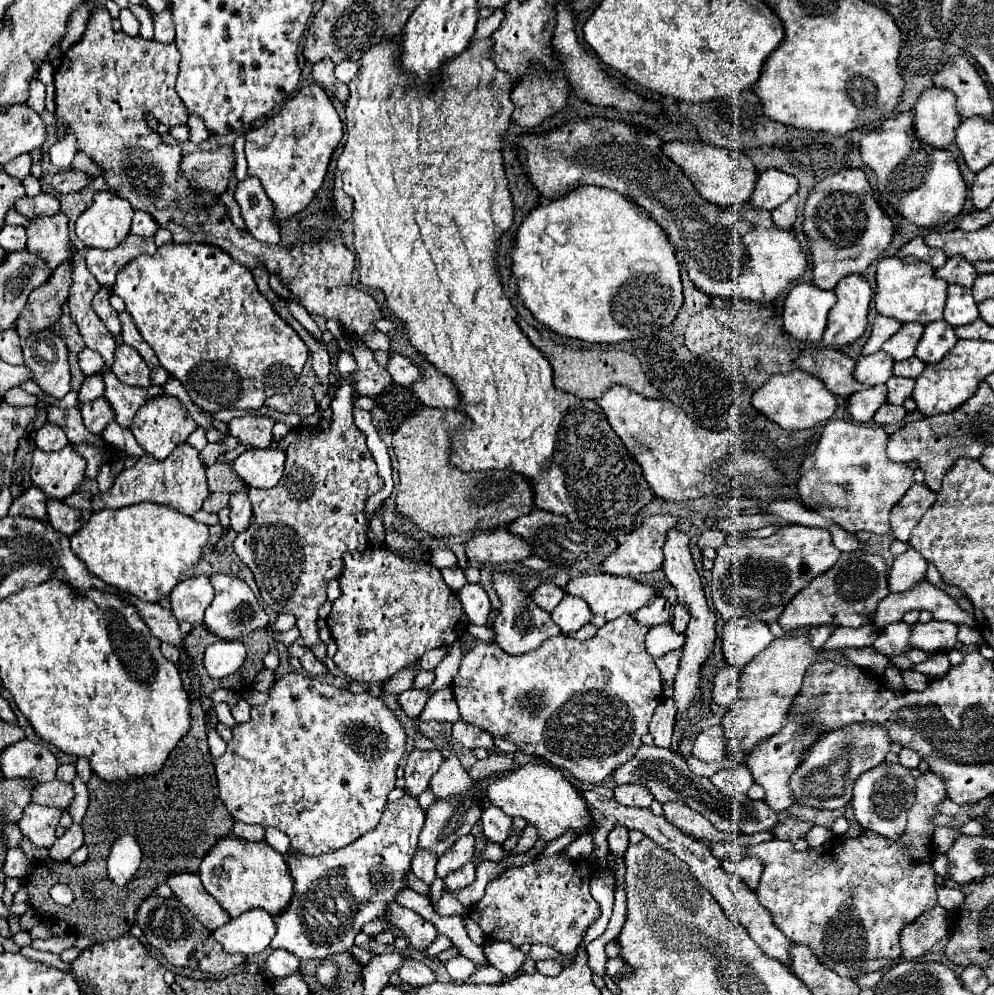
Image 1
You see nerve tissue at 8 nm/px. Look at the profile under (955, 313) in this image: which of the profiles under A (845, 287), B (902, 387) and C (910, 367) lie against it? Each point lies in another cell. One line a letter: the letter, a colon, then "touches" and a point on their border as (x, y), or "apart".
A: apart
B: apart
C: apart

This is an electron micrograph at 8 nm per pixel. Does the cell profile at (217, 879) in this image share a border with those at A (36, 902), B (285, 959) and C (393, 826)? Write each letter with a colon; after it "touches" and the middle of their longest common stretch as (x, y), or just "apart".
A: touches (214, 843)
B: apart
C: touches (292, 885)

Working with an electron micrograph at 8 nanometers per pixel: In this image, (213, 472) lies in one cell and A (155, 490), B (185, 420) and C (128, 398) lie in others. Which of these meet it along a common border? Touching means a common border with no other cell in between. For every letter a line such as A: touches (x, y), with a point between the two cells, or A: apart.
A: touches (206, 480)
B: apart
C: apart

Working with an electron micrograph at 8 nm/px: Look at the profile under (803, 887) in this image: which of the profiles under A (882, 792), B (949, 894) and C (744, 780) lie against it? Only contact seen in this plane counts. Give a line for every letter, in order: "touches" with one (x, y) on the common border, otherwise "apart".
A: touches (906, 821)
B: touches (937, 895)
C: apart

